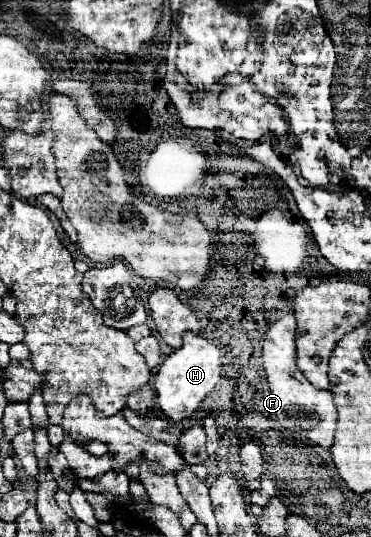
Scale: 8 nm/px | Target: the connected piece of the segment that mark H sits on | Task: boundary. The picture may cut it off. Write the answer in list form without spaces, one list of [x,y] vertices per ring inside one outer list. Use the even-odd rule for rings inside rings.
[[[184,332],[182,348],[174,350],[156,372],[154,388],[156,388],[158,406],[168,418],[172,418],[174,422],[180,422],[192,416],[200,408],[202,400],[216,388],[220,378],[222,378],[220,348],[212,340],[200,334]]]

